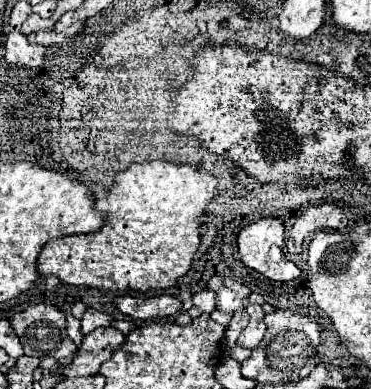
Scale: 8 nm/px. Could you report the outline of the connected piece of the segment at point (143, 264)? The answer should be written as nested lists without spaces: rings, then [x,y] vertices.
[[[161,159],[133,163],[117,173],[109,197],[95,203],[109,215],[107,225],[95,233],[49,241],[37,261],[39,273],[55,275],[69,285],[111,291],[169,289],[191,269],[201,243],[201,217],[217,193],[217,179],[205,169]]]

